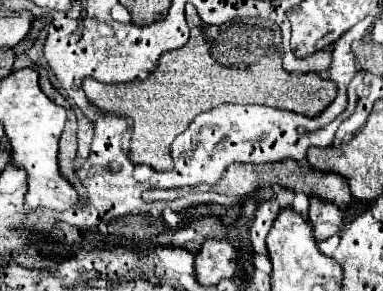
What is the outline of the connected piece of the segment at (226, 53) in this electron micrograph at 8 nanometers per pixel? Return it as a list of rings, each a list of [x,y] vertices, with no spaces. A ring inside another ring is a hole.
[[[197,21],[197,27],[189,27],[191,35],[189,41],[175,51],[165,51],[159,57],[157,69],[147,79],[137,79],[131,83],[101,83],[97,79],[85,79],[83,91],[89,101],[103,113],[115,113],[121,117],[131,119],[133,123],[133,137],[129,157],[137,165],[149,165],[155,171],[171,171],[171,143],[173,139],[183,133],[191,121],[221,103],[259,103],[277,109],[287,109],[293,113],[301,113],[307,117],[319,115],[337,95],[337,85],[331,79],[323,79],[317,73],[287,73],[283,69],[283,49],[281,49],[281,29],[273,25],[273,21],[263,21],[257,25],[247,25],[241,21],[231,21],[229,27],[225,25],[207,25]]]

